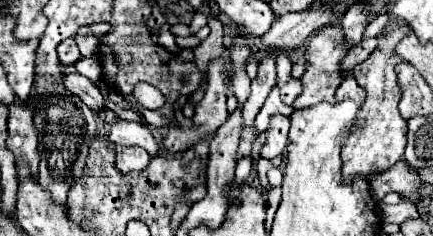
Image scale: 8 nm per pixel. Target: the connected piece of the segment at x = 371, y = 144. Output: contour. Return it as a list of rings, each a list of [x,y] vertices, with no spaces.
[[[395,19],[387,23],[387,35],[379,37],[377,49],[369,55],[367,61],[359,63],[353,71],[353,77],[357,83],[367,91],[367,101],[363,103],[365,107],[365,119],[359,131],[349,135],[347,139],[347,153],[345,153],[345,165],[343,165],[343,183],[353,183],[353,179],[361,177],[365,181],[371,181],[373,177],[381,175],[389,167],[393,167],[399,159],[403,159],[405,151],[405,135],[407,135],[407,121],[401,117],[397,103],[401,99],[401,89],[397,83],[397,73],[395,65],[401,63],[403,59],[397,59],[395,45],[399,39],[409,31],[407,25],[399,25]]]

